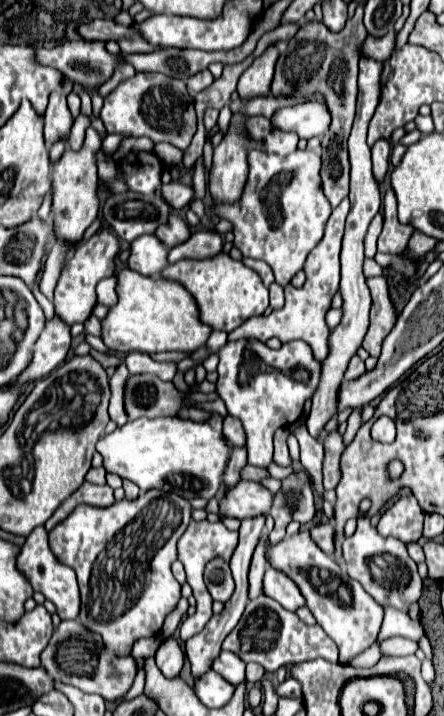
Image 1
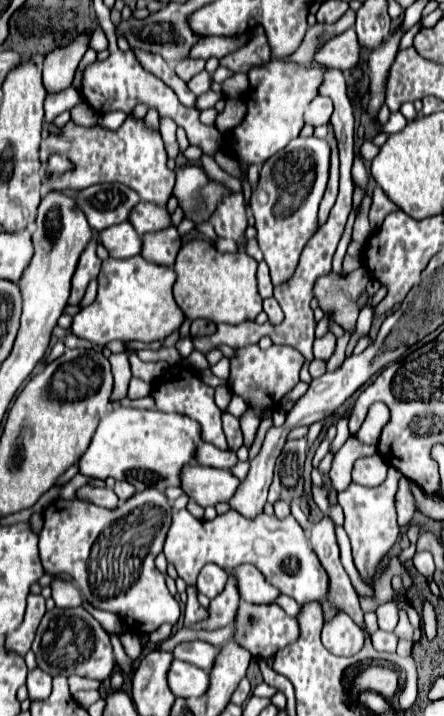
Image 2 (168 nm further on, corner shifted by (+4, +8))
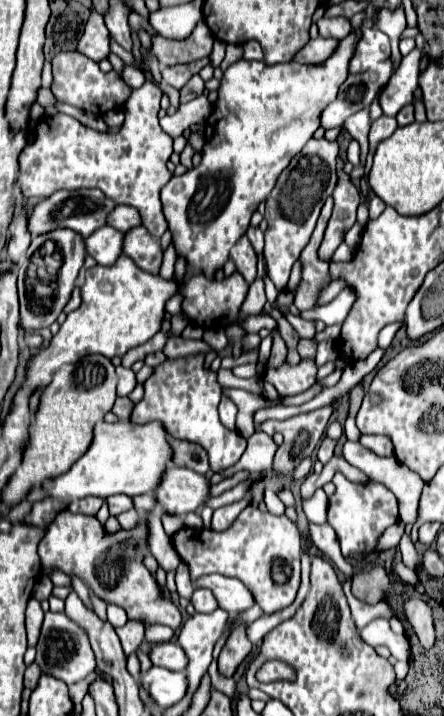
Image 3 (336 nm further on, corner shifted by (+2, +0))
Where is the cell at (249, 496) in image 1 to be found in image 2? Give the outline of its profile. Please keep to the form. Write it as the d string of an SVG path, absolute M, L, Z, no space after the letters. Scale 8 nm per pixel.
M185 464L181 476L181 490L193 498L201 508L229 502L239 486L239 480L229 470L207 468L201 464Z

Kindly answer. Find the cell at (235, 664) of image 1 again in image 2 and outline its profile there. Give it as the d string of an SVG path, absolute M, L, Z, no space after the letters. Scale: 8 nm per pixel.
M191 640L191 642L181 642L171 650L173 658L183 660L187 664L193 664L201 670L211 670L213 662L219 654L219 648L211 646L209 642L203 640Z

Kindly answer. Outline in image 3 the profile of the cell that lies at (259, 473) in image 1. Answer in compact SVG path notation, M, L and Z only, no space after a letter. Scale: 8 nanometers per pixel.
M169 438L173 444L173 462L183 468L191 468L197 474L209 474L209 456L199 444L189 444L183 440Z

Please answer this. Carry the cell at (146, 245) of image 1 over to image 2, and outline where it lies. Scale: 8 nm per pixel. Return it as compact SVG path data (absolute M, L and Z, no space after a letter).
M129 222L105 228L99 232L99 240L111 258L131 258L141 252L141 236Z

